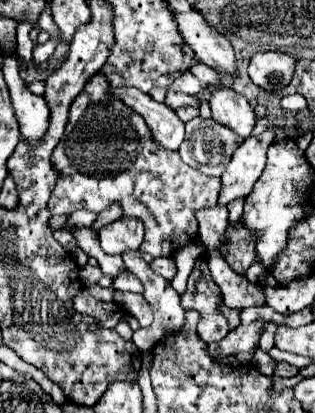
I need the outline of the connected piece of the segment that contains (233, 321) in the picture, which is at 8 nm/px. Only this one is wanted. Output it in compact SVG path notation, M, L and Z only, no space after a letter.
M221 304L219 310L221 310L221 314L227 318L227 322L229 322L229 330L233 330L233 328L239 326L239 314L241 314L239 308L227 308L225 304Z

